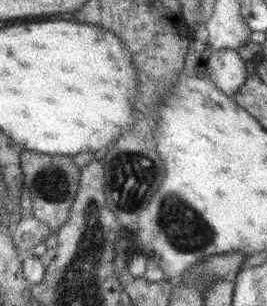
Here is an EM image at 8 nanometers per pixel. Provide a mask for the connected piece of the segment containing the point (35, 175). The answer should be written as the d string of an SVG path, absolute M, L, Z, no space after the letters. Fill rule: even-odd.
M22 149L20 165L23 173L23 187L29 193L33 218L47 224L56 232L69 217L69 210L76 195L80 168L73 163L71 156L47 155Z

